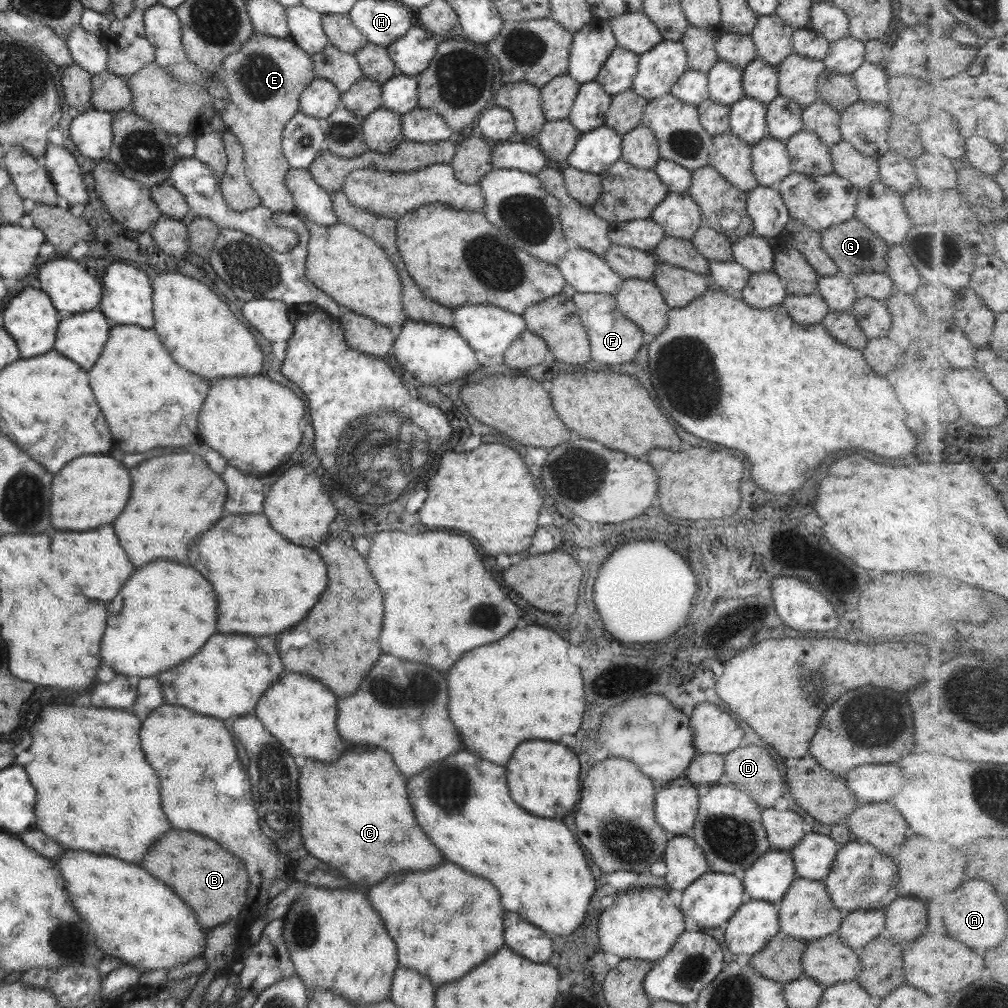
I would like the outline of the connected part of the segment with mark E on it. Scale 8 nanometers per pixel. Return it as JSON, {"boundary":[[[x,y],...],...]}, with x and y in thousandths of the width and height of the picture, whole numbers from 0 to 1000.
{"boundary":[[[251,34],[236,51],[226,54],[213,75],[225,91],[219,119],[240,147],[242,174],[257,195],[258,203],[271,210],[291,210],[292,200],[283,183],[286,161],[280,152],[280,131],[295,110],[297,93],[313,76],[311,62],[287,38]]]}

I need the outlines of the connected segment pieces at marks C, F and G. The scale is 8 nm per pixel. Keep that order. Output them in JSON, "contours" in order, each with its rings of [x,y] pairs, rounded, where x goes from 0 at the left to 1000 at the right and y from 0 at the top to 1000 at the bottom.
{"contours":[[[[346,744],[330,758],[302,753],[297,764],[297,828],[303,844],[358,879],[370,879],[388,865],[414,865],[439,855],[410,812],[402,774],[380,744]]],[[[569,291],[565,297],[571,304],[577,325],[583,333],[586,356],[598,361],[618,361],[630,355],[638,340],[638,328],[611,306],[608,293]]],[[[842,217],[813,231],[815,246],[828,261],[832,272],[842,276],[846,271],[856,269],[862,272],[880,270],[880,250],[884,245],[855,221]]]]}

